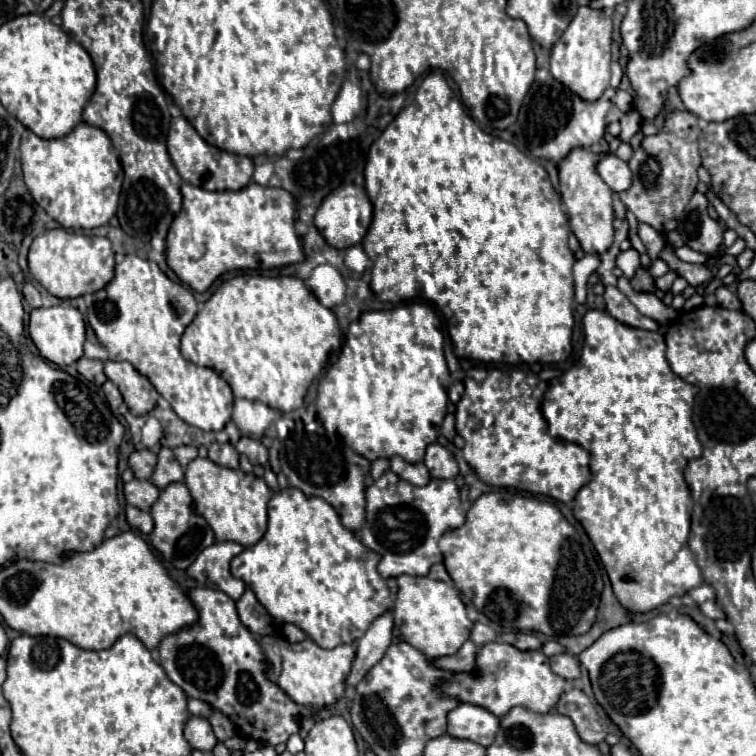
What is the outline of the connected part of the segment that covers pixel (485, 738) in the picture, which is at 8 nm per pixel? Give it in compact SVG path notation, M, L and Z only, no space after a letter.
M461 702L455 710L451 710L447 720L447 734L455 738L473 740L485 748L493 744L501 722L499 716L495 716L493 712L467 702Z

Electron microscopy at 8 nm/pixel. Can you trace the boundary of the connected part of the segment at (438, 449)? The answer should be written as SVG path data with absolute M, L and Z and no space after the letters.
M437 442L429 444L429 450L425 450L423 462L431 472L431 478L455 478L459 474L455 456Z

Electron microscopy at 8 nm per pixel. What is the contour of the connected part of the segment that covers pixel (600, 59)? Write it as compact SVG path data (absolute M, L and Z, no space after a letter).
M581 6L577 16L567 26L565 34L551 50L551 74L583 100L597 100L607 88L611 78L611 42L613 22L603 10Z

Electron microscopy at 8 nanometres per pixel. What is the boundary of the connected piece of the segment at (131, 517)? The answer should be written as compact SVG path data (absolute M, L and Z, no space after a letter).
M127 506L127 522L139 530L141 534L151 534L153 530L153 518L149 512L143 512L143 510L137 510L133 506Z

